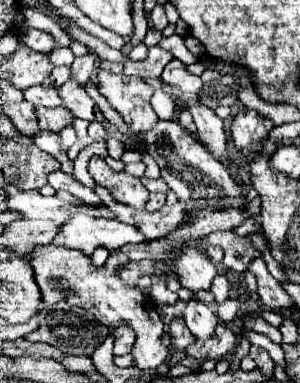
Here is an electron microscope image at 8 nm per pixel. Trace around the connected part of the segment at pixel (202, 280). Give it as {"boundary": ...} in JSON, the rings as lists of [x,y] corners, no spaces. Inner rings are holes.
{"boundary":[[[185,247],[175,257],[173,271],[177,273],[183,287],[187,287],[191,291],[199,291],[199,289],[209,291],[211,281],[213,281],[215,273],[217,273],[217,267],[203,253],[199,253],[199,251],[191,249],[191,247]]]}

